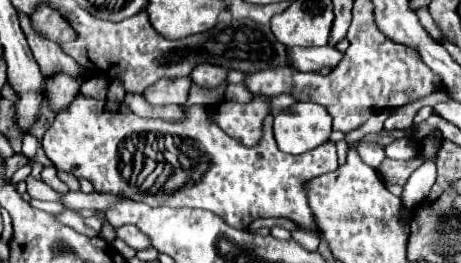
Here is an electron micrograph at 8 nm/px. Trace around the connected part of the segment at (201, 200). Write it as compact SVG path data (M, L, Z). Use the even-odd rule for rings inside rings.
M77 95L77 99L67 107L67 111L59 113L53 121L53 125L43 135L43 151L49 157L49 161L59 171L69 171L75 177L83 177L93 183L95 191L123 195L133 201L143 201L151 207L199 207L209 209L215 215L219 215L227 225L247 229L249 221L259 217L275 217L275 219L289 219L299 229L317 231L315 227L315 215L311 213L311 207L307 203L307 189L305 183L313 177L319 177L323 173L335 171L339 167L335 145L331 141L303 153L303 155L289 155L279 151L275 139L273 139L273 115L269 115L263 122L263 137L259 145L253 149L247 149L239 141L231 139L221 131L219 125L209 117L207 107L193 105L189 107L189 113L179 123L169 123L163 119L143 119L135 115L125 103L107 103L101 106L105 100L91 99ZM145 157L151 161L151 171L145 169Z

